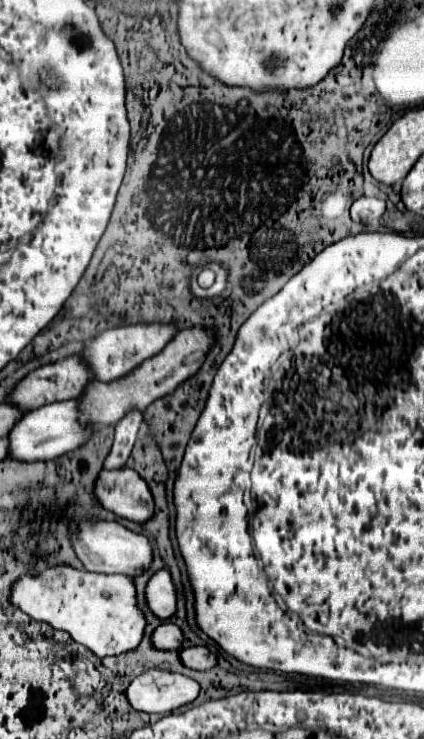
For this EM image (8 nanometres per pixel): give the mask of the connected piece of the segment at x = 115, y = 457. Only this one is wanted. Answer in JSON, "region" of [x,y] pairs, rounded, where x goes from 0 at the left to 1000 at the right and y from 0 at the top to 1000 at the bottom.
{"region":[[[307,553],[288,564],[288,570],[274,572],[274,594],[269,594],[255,621],[245,624],[250,635],[288,635],[297,629],[297,621],[325,591],[330,572],[335,572],[335,556],[325,556],[325,553]]]}

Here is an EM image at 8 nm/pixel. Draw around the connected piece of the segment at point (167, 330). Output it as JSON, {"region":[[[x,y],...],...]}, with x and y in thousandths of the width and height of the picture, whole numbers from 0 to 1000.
{"region":[[[311,437],[292,442],[269,442],[217,459],[193,480],[208,486],[208,494],[217,497],[226,513],[259,518],[269,513],[297,510],[302,502],[316,502],[358,480],[373,480],[377,472],[387,472],[392,464],[415,453],[415,448],[420,445],[410,437]]]}

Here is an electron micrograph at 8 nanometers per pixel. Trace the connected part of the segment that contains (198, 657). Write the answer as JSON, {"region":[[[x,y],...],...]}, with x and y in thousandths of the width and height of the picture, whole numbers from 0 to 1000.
{"region":[[[448,876],[425,881],[425,892],[439,903],[467,905],[467,908],[491,908],[509,903],[509,886],[491,876]]]}

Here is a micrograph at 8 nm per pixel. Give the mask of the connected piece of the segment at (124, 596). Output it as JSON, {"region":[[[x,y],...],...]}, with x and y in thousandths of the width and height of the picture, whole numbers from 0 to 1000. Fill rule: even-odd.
{"region":[[[160,765],[108,770],[94,778],[57,778],[28,794],[24,813],[85,840],[165,857],[165,862],[208,876],[231,889],[288,886],[316,881],[344,848],[344,835],[321,816],[321,792],[292,778],[245,778],[189,773]]]}

